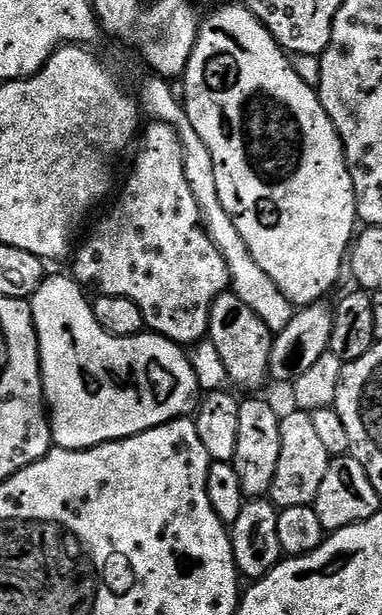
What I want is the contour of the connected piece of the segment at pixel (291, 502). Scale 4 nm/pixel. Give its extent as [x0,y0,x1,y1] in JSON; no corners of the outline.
[268,408,331,510]

